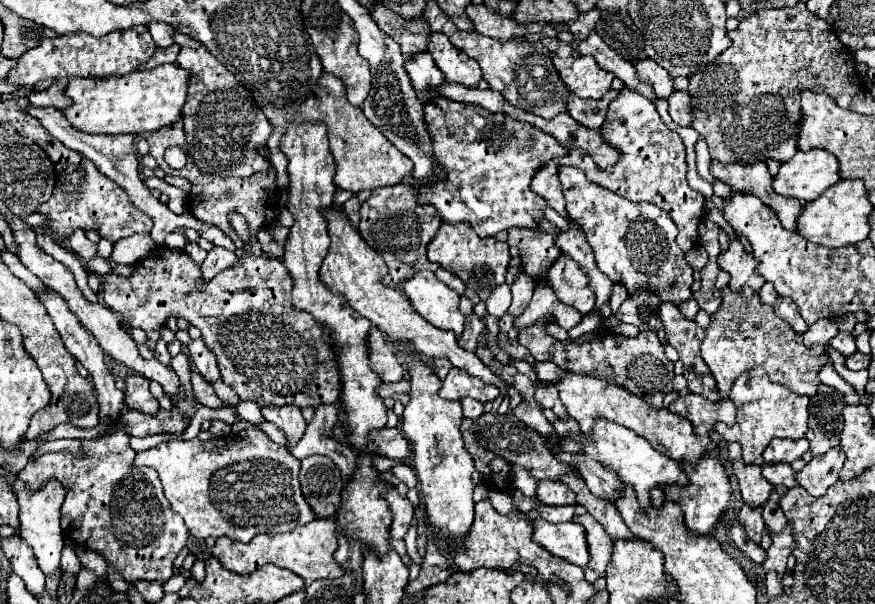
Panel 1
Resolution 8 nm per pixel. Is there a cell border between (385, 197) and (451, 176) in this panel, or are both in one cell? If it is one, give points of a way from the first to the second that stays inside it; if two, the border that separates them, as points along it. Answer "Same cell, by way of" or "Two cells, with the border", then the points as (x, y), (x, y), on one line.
Two cells, with the border (402, 183), (413, 188), (413, 190), (417, 193), (417, 200), (419, 204), (430, 205), (430, 207), (435, 208), (437, 214), (442, 218), (442, 221)

